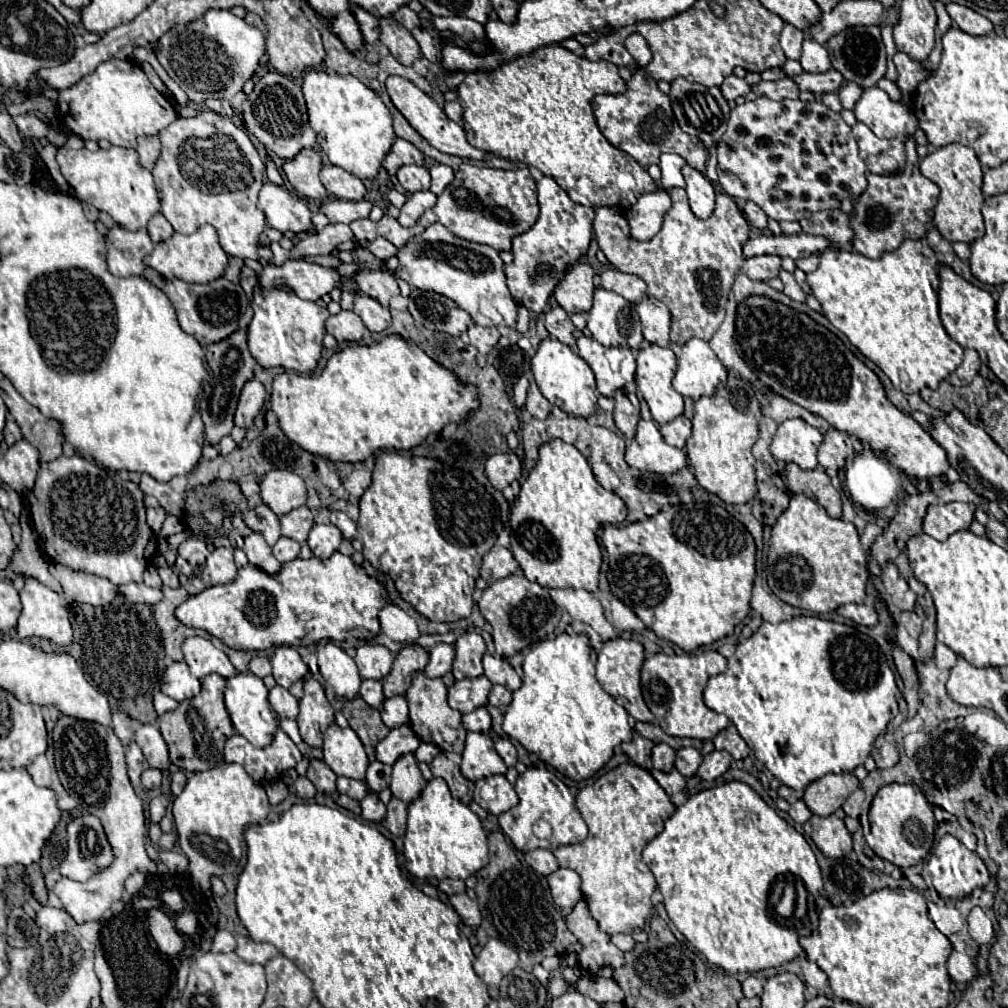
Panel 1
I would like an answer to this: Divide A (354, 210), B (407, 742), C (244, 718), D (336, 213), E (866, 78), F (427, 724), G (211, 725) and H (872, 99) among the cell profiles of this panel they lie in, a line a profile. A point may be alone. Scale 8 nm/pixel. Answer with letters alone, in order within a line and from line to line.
A D
B
C
E
F
G
H

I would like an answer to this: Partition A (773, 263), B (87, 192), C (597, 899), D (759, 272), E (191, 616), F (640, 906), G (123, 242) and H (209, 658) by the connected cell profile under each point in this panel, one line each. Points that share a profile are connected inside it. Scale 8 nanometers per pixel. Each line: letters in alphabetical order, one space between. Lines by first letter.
A D
B
C F
E
G
H

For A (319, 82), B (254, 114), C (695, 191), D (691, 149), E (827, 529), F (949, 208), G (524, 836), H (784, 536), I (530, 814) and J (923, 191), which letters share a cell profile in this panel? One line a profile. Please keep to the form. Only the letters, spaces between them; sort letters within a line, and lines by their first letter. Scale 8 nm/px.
A
B
C
D
E H
F
G I
J

